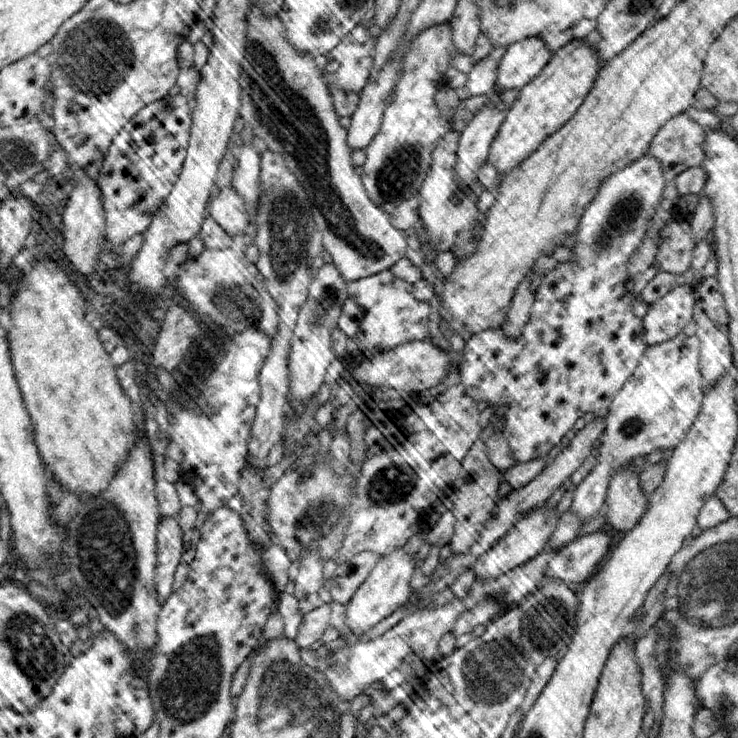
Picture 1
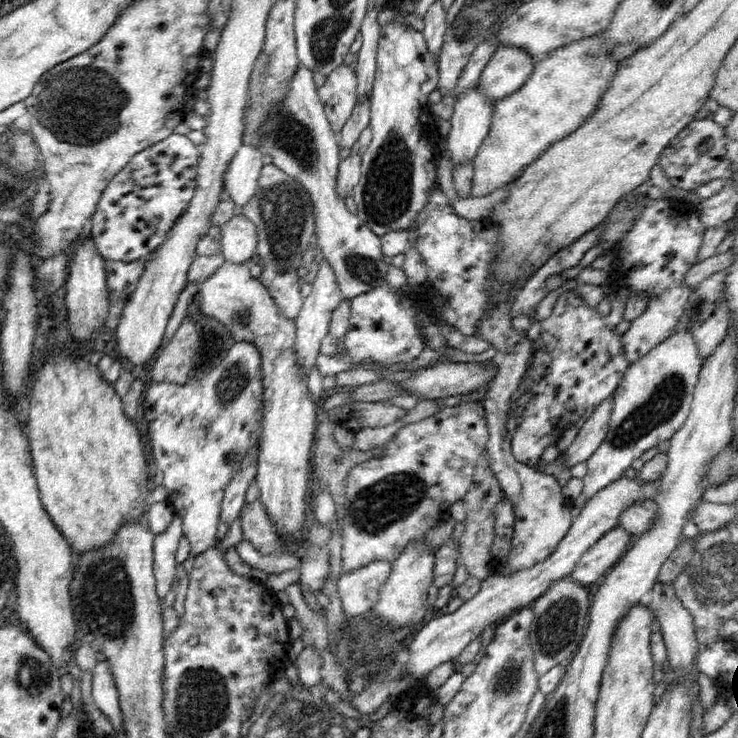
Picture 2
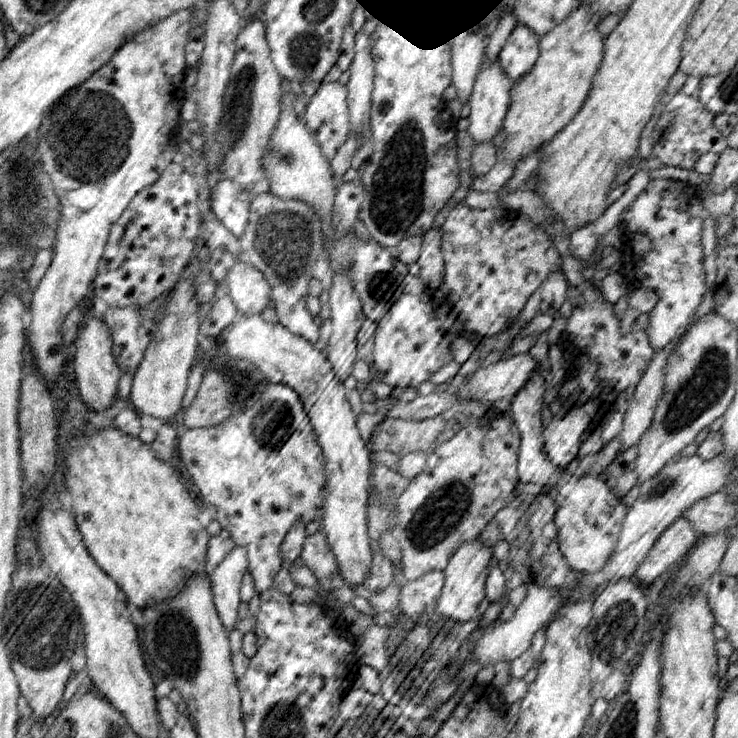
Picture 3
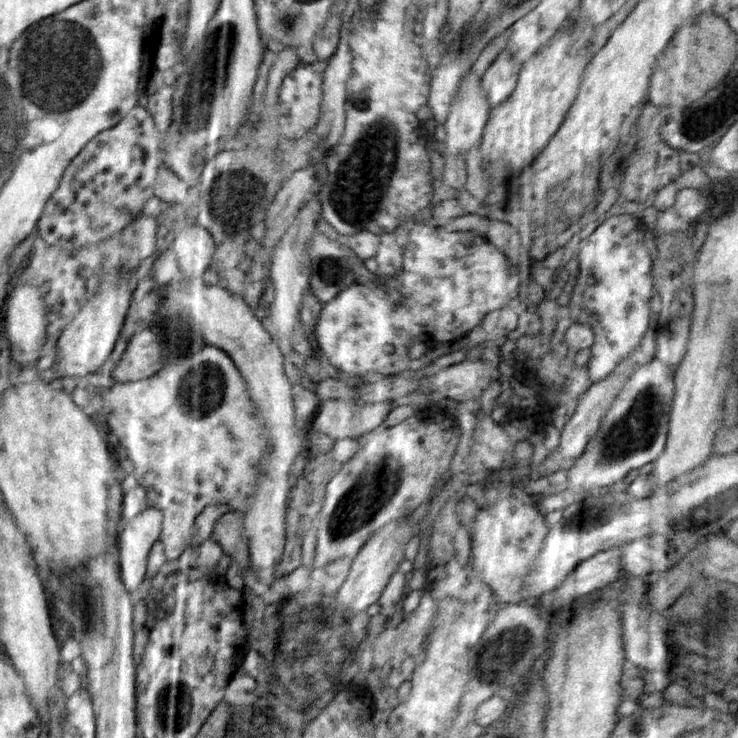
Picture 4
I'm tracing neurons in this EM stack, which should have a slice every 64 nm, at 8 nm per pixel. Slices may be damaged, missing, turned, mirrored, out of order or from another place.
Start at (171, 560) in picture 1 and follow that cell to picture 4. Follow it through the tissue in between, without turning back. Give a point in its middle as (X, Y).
(134, 541)

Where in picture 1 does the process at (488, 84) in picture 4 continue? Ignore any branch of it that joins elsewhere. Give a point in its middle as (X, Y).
(523, 61)

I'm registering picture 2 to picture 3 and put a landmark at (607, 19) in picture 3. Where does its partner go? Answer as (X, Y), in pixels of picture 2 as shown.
(636, 38)

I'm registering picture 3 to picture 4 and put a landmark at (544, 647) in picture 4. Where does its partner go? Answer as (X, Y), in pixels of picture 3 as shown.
(647, 618)

